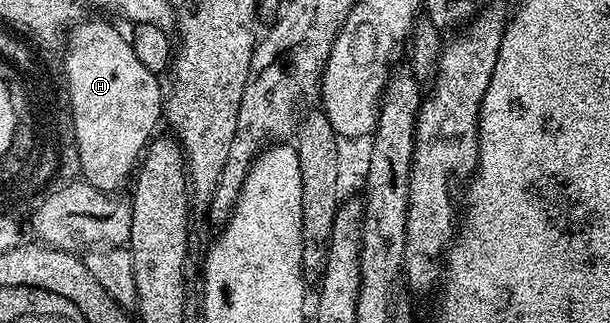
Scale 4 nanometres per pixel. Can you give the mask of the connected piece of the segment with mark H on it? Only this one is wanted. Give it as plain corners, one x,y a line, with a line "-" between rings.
81,20
73,25
73,34
70,37
70,48
65,52
65,66
68,69
69,82
72,84
72,96
76,110
76,128
80,139
80,152
83,154
84,166
79,173
82,175
83,181
88,182
94,188
105,192
116,192
116,189
123,184
124,181
133,177
134,171
138,166
138,159
143,155
147,145
152,141
157,133
156,125
161,125
162,111
166,105
165,95
160,94
160,81
157,75
150,72
150,68
146,68
146,64
142,64
142,60
138,60
138,56
134,56
134,48
131,41
127,37
124,38
111,26
108,22
87,22

